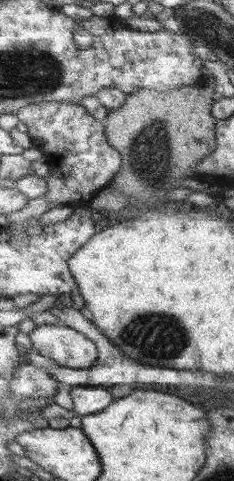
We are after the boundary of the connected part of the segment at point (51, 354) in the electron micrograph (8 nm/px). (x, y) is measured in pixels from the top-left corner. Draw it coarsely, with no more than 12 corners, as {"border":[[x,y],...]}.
{"border":[[65,323],[35,326],[32,348],[61,369],[98,364],[94,341]]}

